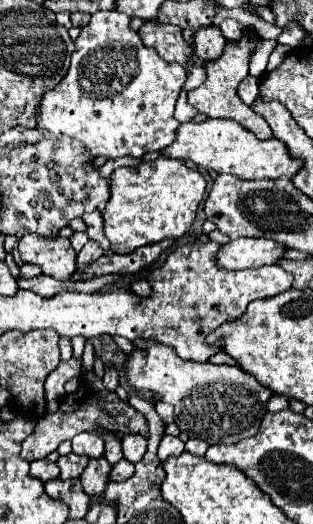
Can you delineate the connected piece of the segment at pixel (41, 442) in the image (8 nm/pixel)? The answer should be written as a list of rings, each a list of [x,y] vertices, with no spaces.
[[[91,372],[87,376],[81,378],[81,388],[75,392],[75,394],[65,394],[59,402],[59,410],[55,414],[47,414],[43,416],[33,434],[29,434],[23,442],[21,442],[21,456],[29,462],[33,460],[41,460],[45,458],[49,452],[57,450],[57,446],[63,442],[63,440],[71,440],[75,434],[79,432],[95,432],[99,426],[105,428],[105,430],[111,430],[115,432],[117,436],[125,436],[125,434],[143,434],[147,436],[147,426],[145,426],[145,420],[139,412],[135,412],[129,404],[121,402],[117,398],[117,394],[109,392],[103,382]]]

